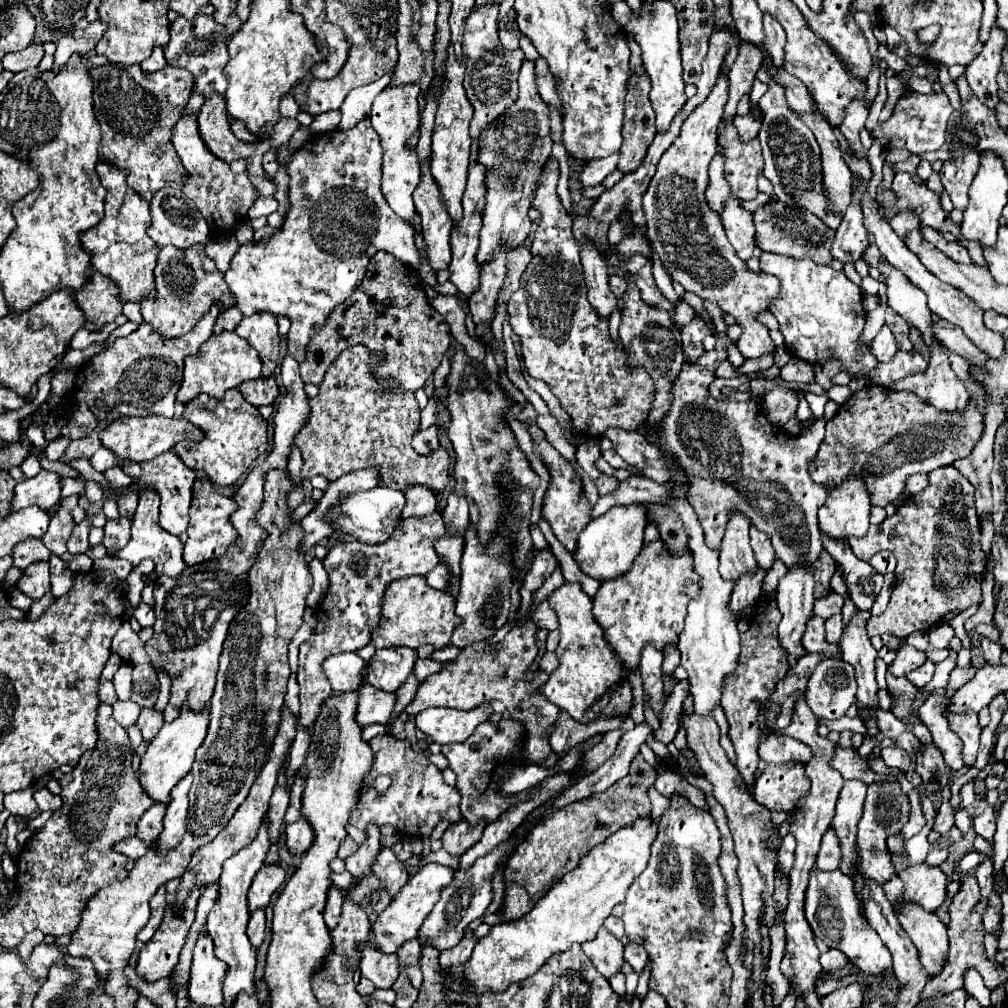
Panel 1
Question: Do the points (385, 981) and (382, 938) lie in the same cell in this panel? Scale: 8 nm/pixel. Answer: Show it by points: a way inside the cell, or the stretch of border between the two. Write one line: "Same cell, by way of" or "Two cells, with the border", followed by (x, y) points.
Two cells, with the border (360, 958), (362, 958), (363, 949), (366, 949), (368, 946), (377, 948), (386, 954), (397, 954)

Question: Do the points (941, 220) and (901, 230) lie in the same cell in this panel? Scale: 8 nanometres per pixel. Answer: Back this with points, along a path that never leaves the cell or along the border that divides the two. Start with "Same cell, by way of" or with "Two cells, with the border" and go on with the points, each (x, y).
Two cells, with the border (898, 212), (904, 210), (912, 210), (912, 212), (916, 213), (916, 216), (920, 217), (920, 220), (922, 222)

